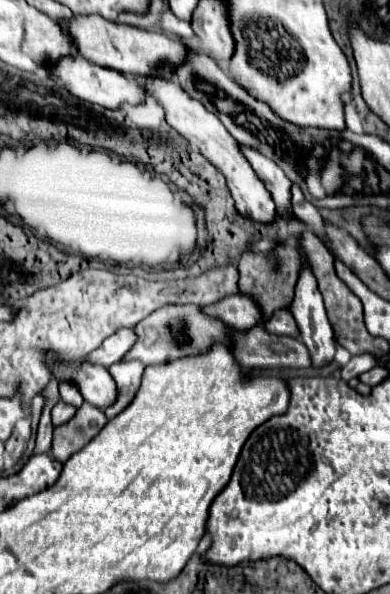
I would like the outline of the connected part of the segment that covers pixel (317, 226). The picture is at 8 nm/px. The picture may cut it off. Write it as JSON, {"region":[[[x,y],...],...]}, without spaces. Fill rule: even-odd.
{"region":[[[297,184],[291,186],[291,206],[293,206],[293,212],[297,218],[301,218],[305,224],[309,224],[309,228],[317,236],[323,236],[323,218],[317,212],[317,208],[305,200],[305,196]]]}

